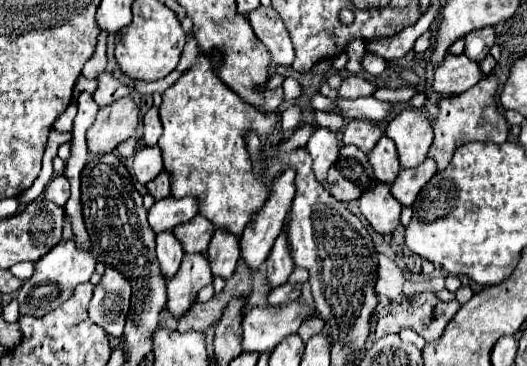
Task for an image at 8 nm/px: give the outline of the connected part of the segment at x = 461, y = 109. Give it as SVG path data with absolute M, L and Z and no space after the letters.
M490 74L484 76L472 90L460 94L460 96L444 96L436 106L438 106L438 116L434 118L434 142L430 146L428 158L436 160L438 170L444 170L448 162L452 160L452 154L456 148L460 148L466 142L476 142L476 140L490 140L492 142L506 142L510 128L506 118L502 116L502 110L498 108L496 102L498 96L498 76Z

